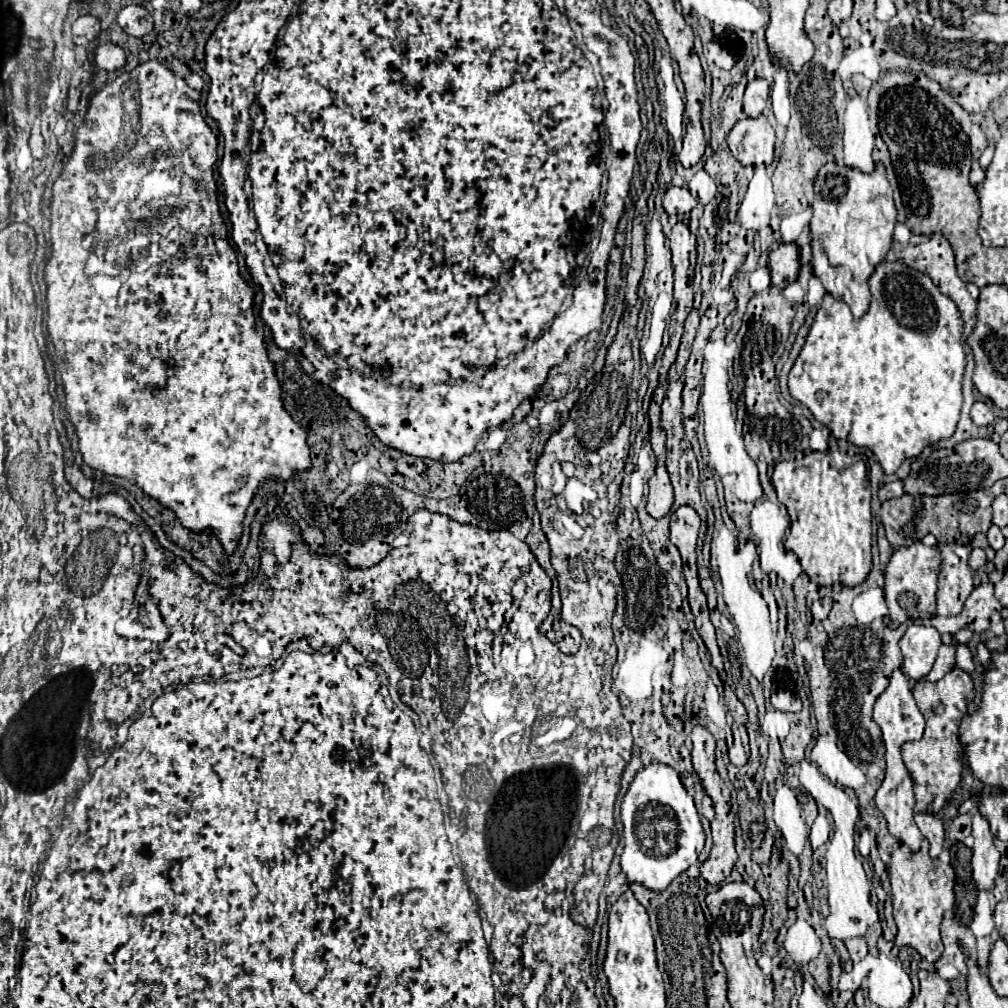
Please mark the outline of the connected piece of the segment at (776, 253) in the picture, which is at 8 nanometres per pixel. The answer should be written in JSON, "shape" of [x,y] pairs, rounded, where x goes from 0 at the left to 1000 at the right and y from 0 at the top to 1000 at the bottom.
{"shape":[[[776,241],[772,247],[764,249],[762,265],[766,271],[768,285],[784,283],[792,275],[792,269],[794,269],[790,241]]]}

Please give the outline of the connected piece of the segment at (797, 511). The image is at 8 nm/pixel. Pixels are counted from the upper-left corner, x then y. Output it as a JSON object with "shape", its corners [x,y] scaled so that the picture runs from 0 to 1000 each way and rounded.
{"shape":[[[806,447],[794,457],[776,457],[768,463],[768,483],[774,499],[780,501],[784,511],[784,531],[780,545],[790,549],[798,568],[804,576],[815,580],[835,578],[849,582],[859,576],[865,566],[865,509],[863,509],[863,479],[859,459],[853,453],[843,453],[833,447]]]}

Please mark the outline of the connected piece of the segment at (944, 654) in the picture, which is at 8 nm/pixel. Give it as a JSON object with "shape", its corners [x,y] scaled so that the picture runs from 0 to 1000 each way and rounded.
{"shape":[[[935,640],[933,646],[931,646],[931,652],[927,656],[927,662],[919,670],[919,674],[927,678],[927,676],[935,674],[940,666],[944,666],[946,664],[946,648],[948,648],[948,642],[946,640]]]}

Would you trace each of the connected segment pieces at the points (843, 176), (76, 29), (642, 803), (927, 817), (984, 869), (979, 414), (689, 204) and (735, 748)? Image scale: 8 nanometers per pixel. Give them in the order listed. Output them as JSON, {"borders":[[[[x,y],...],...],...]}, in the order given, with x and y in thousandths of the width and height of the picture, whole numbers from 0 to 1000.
{"borders":[[[[821,162],[812,170],[808,182],[808,201],[806,201],[806,219],[804,219],[804,235],[806,235],[806,267],[808,273],[815,279],[817,287],[831,299],[837,299],[849,316],[853,316],[863,303],[863,287],[861,277],[867,271],[869,263],[873,263],[885,241],[887,221],[889,221],[889,205],[885,197],[885,188],[879,178],[877,164],[869,164],[867,172],[855,172],[851,168],[843,168],[833,162]]],[[[81,15],[71,23],[71,33],[75,37],[85,37],[87,41],[93,41],[99,33],[99,21],[91,15]]],[[[647,757],[629,771],[617,795],[615,809],[619,814],[619,844],[615,850],[615,858],[625,876],[633,876],[645,884],[659,884],[677,864],[692,854],[692,848],[698,842],[698,822],[688,793],[681,787],[673,767],[663,759]]],[[[911,807],[907,813],[909,813],[909,818],[915,824],[915,828],[923,834],[923,848],[931,850],[935,844],[935,836],[937,836],[935,814],[925,807]]],[[[968,805],[964,809],[964,830],[966,830],[966,850],[964,850],[964,870],[970,882],[982,882],[986,870],[990,868],[992,846],[986,840],[986,830],[982,826],[980,814]]],[[[968,398],[968,400],[964,402],[962,414],[964,414],[964,418],[966,418],[970,424],[978,424],[978,422],[982,422],[982,420],[986,418],[986,410],[984,410],[982,402],[978,402],[976,398]]],[[[665,186],[657,198],[657,203],[663,212],[679,213],[685,211],[692,202],[683,188]]],[[[727,717],[725,720],[728,736],[722,743],[724,756],[730,761],[737,760],[741,757],[744,749],[743,731],[740,721]]]]}

